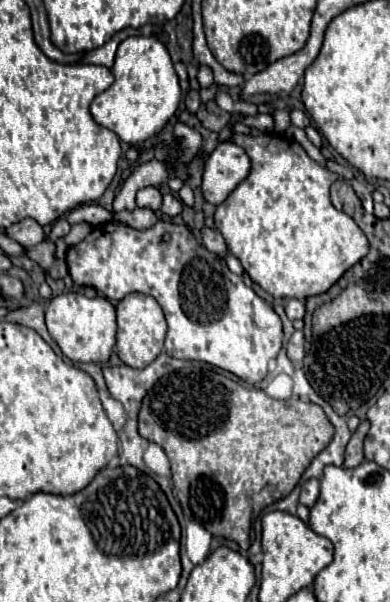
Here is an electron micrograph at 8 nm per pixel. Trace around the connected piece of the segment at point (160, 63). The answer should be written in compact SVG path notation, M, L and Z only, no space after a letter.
M128 37L118 45L116 61L112 67L114 83L104 93L96 95L90 113L94 121L114 131L124 143L136 145L164 129L180 103L180 85L172 59L166 47L154 37Z

